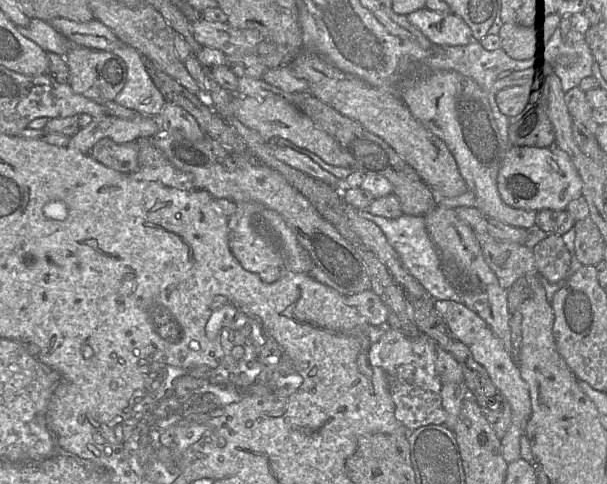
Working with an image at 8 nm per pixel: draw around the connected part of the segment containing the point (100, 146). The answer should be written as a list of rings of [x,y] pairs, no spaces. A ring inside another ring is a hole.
[[[103,138],[90,149],[89,154],[104,166],[124,174],[132,174],[138,169],[137,142],[119,144]]]

